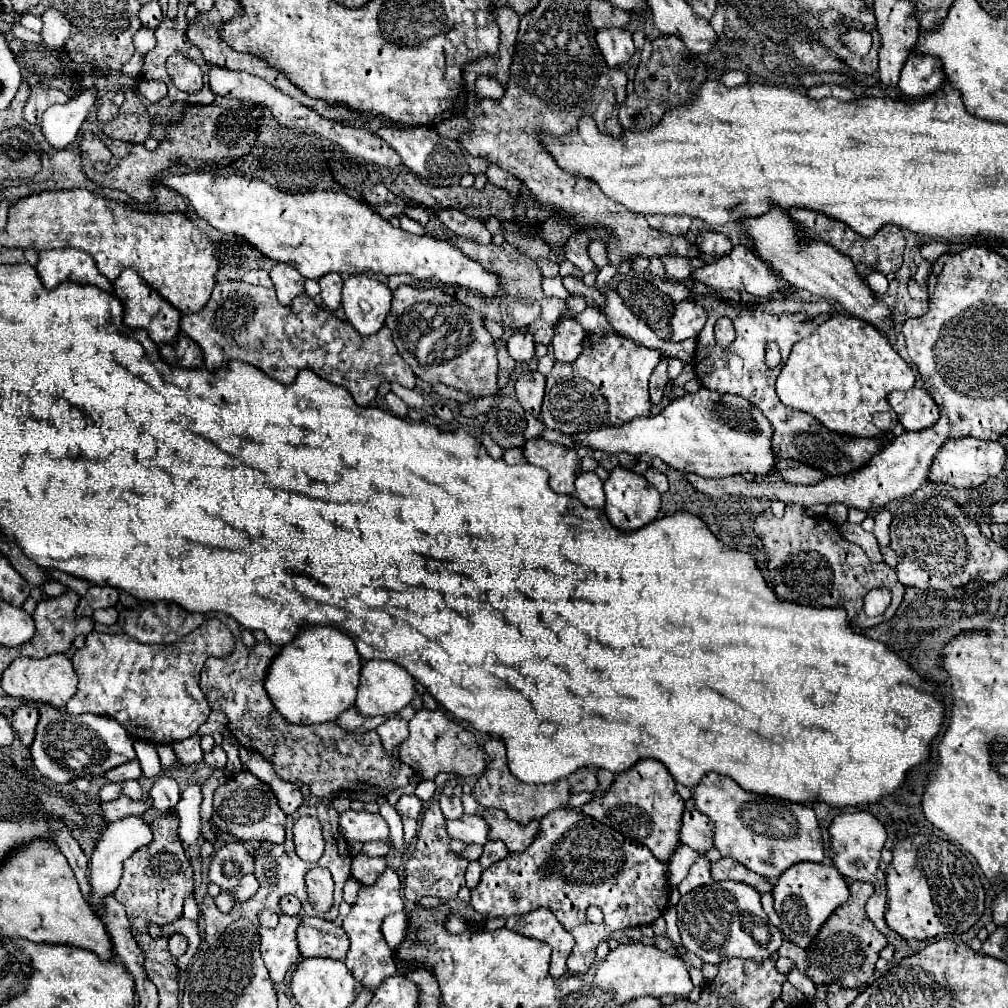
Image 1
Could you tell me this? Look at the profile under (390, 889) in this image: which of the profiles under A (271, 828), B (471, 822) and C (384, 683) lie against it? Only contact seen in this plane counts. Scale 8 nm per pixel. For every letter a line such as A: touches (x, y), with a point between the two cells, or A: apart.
A: apart
B: apart
C: apart

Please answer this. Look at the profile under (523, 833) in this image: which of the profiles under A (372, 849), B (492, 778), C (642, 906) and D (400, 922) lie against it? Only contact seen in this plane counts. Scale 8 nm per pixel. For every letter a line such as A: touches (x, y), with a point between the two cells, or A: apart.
A: apart
B: touches (509, 816)
C: touches (530, 843)
D: apart

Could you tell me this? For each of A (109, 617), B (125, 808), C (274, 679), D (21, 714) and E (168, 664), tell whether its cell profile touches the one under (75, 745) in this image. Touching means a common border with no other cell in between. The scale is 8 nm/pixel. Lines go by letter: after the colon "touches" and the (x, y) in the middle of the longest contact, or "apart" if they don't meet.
A: apart
B: apart
C: apart
D: touches (36, 727)
E: touches (103, 715)

